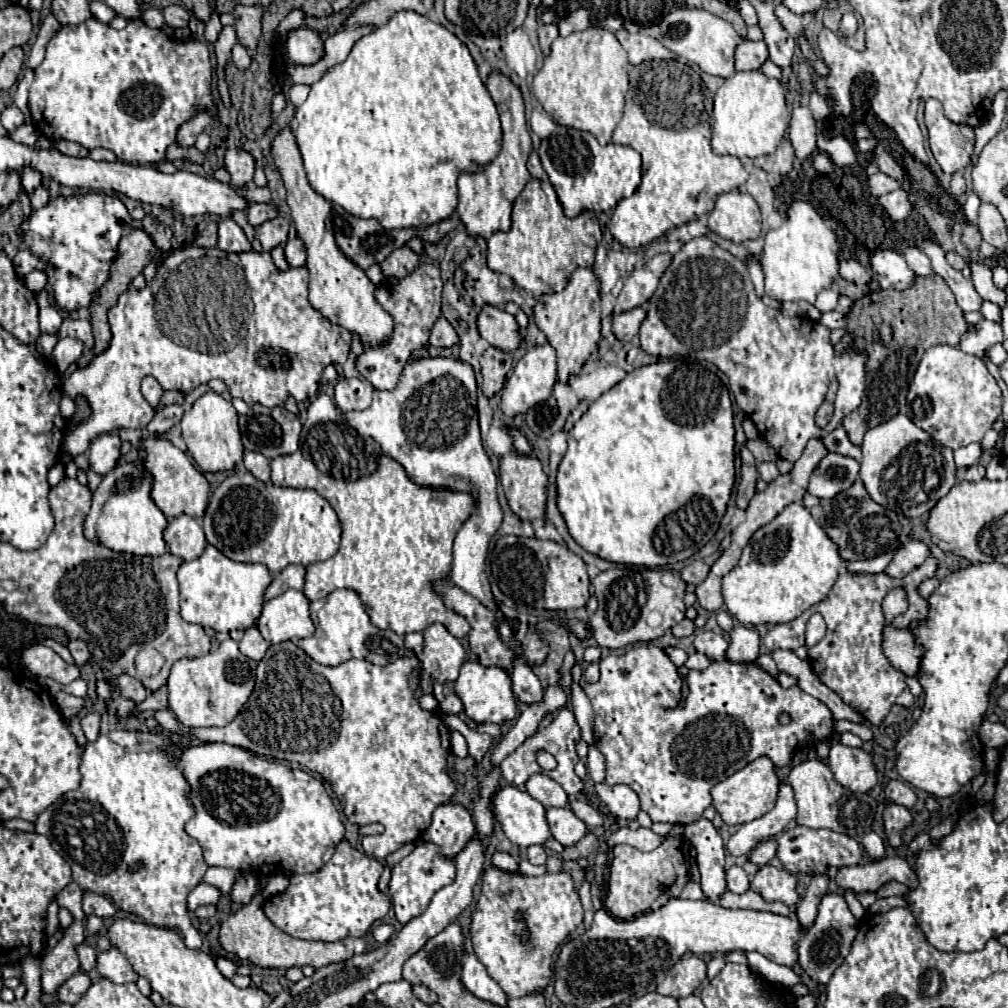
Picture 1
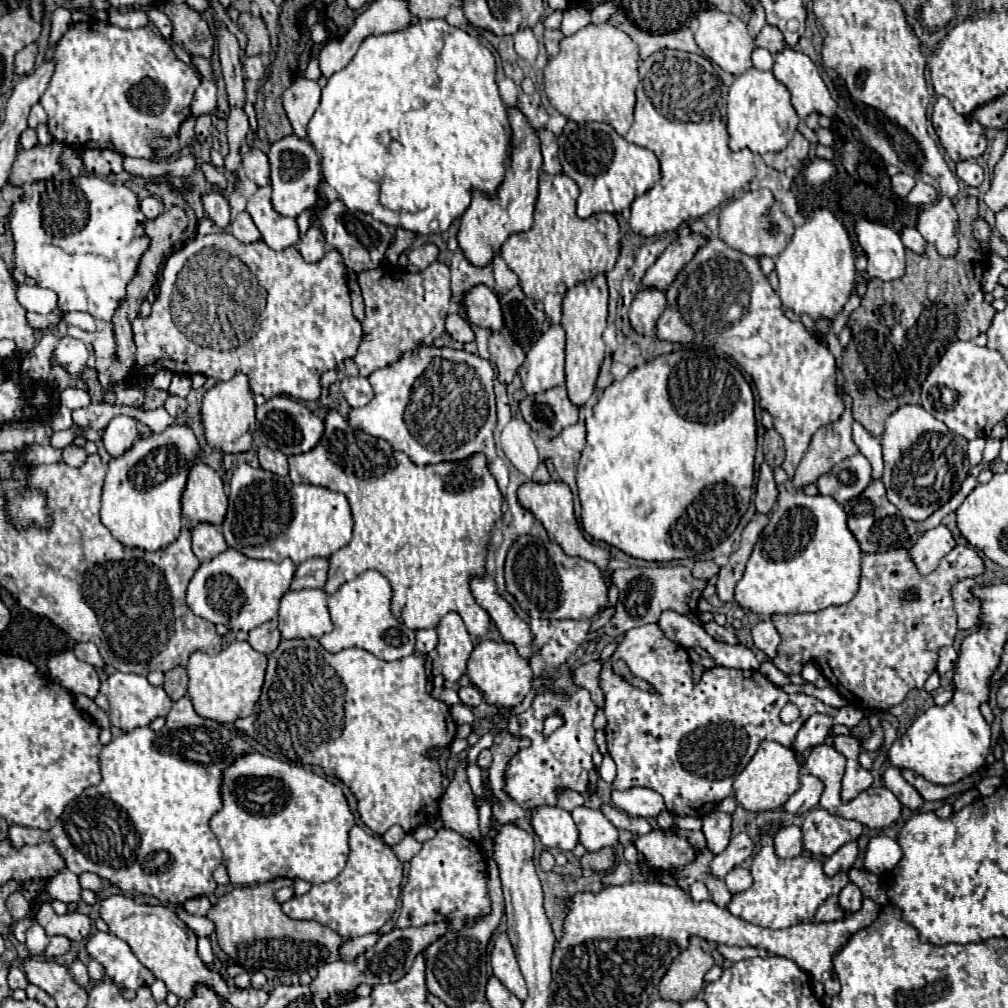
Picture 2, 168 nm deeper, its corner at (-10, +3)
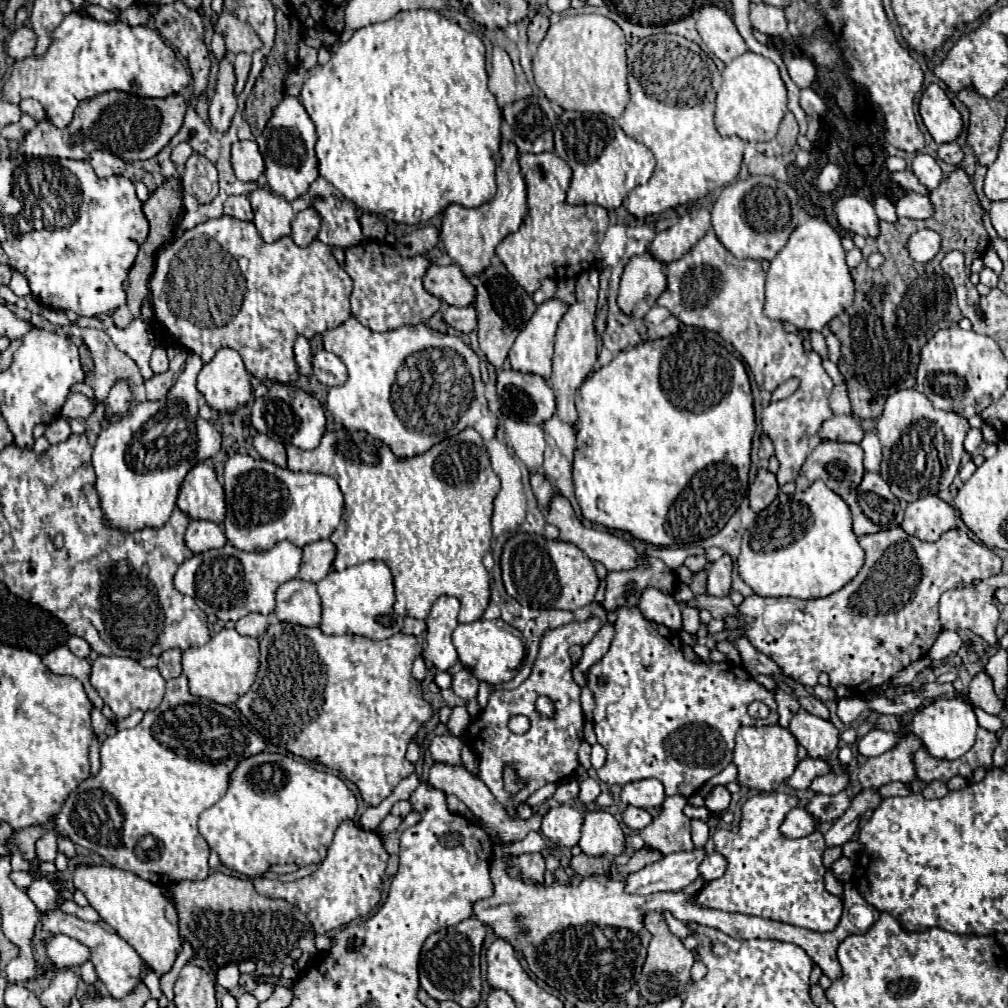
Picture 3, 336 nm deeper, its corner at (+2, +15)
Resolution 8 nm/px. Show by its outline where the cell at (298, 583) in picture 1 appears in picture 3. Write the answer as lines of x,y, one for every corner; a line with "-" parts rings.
322,539
322,541
314,541
302,547
304,557
302,557
302,565
300,565
300,579
304,581
312,581
318,583
322,581
334,563
336,557
336,547
330,539

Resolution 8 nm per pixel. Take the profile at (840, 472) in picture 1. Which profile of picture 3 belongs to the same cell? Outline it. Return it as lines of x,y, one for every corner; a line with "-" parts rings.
820,441
812,451
810,455
806,457
802,469
800,469
800,475
796,479
796,487
800,491
808,489
816,479
822,479
836,495
840,497
846,497
852,489
856,489
862,481
862,475
864,475
864,465
862,465
862,459
864,459
864,451
860,445
856,443
842,443
842,441

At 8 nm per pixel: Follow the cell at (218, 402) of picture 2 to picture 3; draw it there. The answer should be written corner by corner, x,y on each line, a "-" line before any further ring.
222,347
198,373
198,391
216,411
232,413
252,397
250,375
238,351

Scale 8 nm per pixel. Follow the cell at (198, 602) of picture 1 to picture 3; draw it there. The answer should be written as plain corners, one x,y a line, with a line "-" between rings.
282,541
262,553
244,553
228,543
222,549
212,549
184,561
174,575
174,587
190,595
204,613
214,613
222,621
238,621
248,613
270,615
276,607
278,587
298,577
300,561
302,549
290,541

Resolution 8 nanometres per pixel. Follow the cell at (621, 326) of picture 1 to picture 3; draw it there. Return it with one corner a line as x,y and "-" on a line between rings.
642,253
630,257
624,267
618,291
618,305
628,317
644,317
656,299
666,289
664,263
658,261
652,253

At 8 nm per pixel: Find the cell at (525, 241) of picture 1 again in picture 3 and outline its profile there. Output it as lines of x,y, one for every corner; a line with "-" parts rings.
524,153
520,167
528,191
528,215
516,233
506,235
496,255
514,275
514,279
532,295
542,279
568,279
578,277
582,271
600,261
600,241
608,229
608,213
600,205
568,205
566,191
572,179
572,169
556,153

